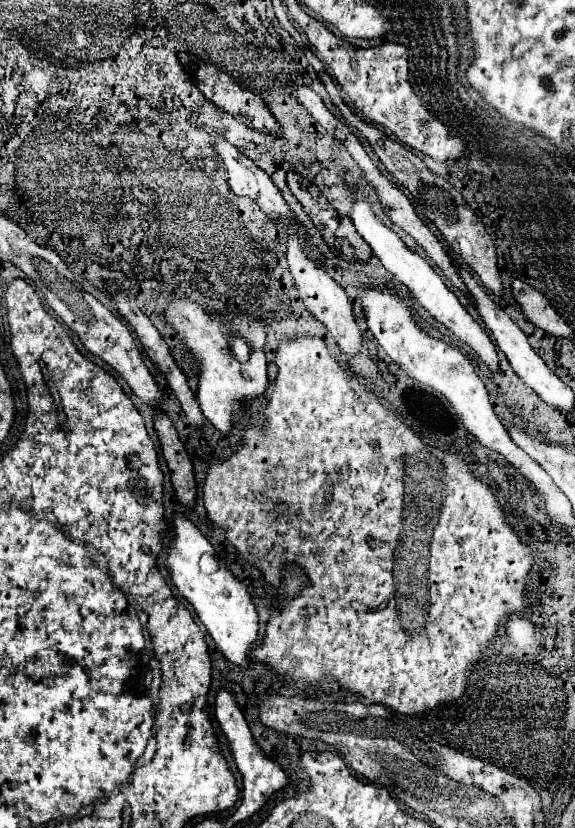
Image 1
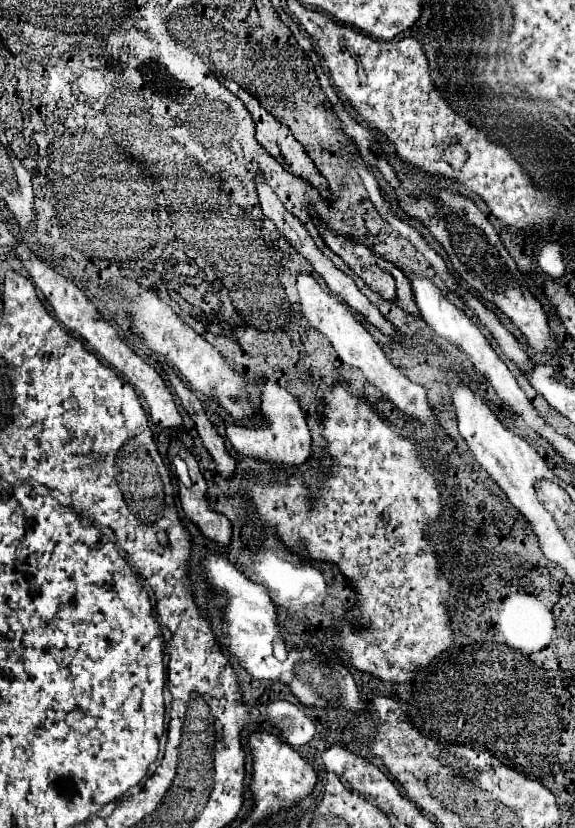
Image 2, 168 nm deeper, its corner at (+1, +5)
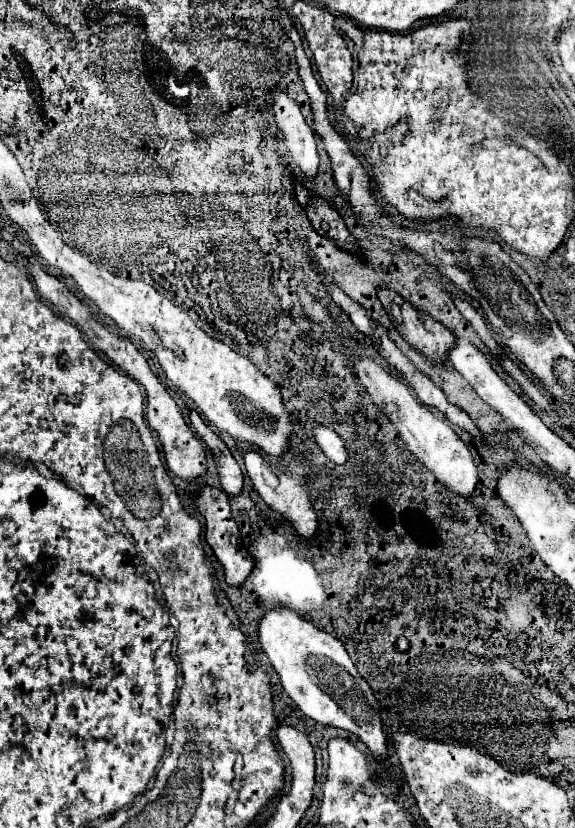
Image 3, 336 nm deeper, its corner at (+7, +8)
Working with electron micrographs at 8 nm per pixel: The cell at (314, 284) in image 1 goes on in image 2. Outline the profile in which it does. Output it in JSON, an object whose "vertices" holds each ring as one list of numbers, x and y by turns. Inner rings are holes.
{"vertices":[[300,273,298,275,298,293,300,293,300,305,302,305,302,313,304,317,308,319,308,323,312,327,316,327,330,343,332,347,336,349,338,357,352,365,352,367,358,367,362,369,362,373,366,375,366,379,370,383,374,383,400,411,420,419,424,425,432,427,436,421,434,421,434,413,432,409,428,407,428,401,426,401,426,389,422,385,416,385,412,383,408,377,404,377,402,371,398,371,384,355,384,351,378,347,378,343,372,339,372,335,364,329,364,325,354,317,354,311,338,297,332,297,330,293,326,293,318,281,308,275,308,273]]}

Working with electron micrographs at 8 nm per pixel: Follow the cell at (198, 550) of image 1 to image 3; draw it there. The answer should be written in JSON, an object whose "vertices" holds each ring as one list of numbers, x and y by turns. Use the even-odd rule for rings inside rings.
{"vertices":[[288,608,268,610,260,620,260,646,272,668,280,674,280,682,298,708,324,726,334,726,358,736,374,756,388,758,388,742,382,726,378,700,352,664,344,644,314,624,296,616]]}

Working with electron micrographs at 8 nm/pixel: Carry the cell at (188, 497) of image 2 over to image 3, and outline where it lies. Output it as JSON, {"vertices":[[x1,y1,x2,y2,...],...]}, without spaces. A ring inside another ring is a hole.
{"vertices":[[202,486,200,492,198,492,198,498,194,498,194,506,196,510,206,518,206,542,210,544,210,548,214,550,218,562,222,564,224,568,224,574,226,574,226,582,230,586,240,586,244,584,244,580,248,578,248,574,252,572,254,568,254,560,252,556,248,554,246,546,242,544,242,538,240,538,240,530,238,530,238,524,234,522,232,514,230,514,230,506,228,506,228,498,222,490,218,488,210,488,210,486]]}

